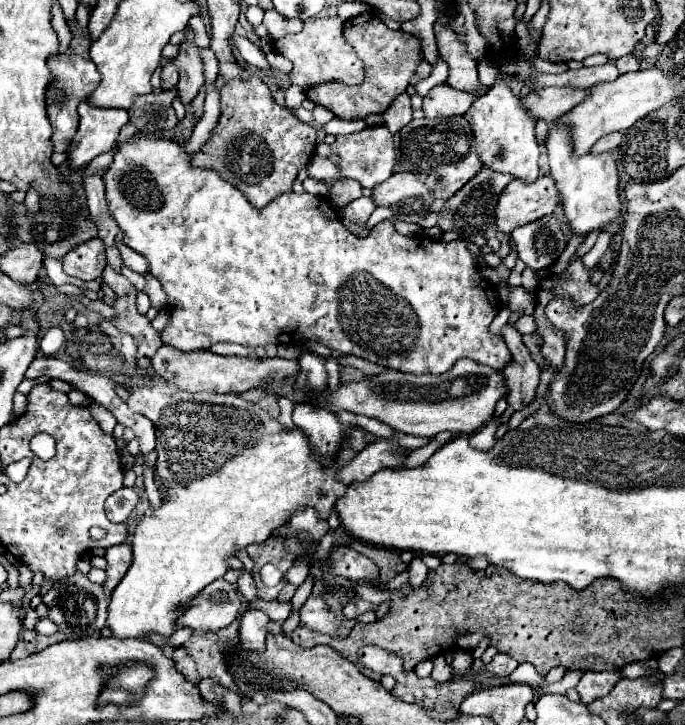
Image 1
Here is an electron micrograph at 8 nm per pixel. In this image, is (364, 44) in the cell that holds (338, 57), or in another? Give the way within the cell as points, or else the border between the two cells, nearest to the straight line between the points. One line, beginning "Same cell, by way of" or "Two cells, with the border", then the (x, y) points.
Two cells, with the border (311, 86), (330, 81), (339, 81), (351, 86), (360, 85), (360, 83), (364, 82), (365, 65), (355, 52), (355, 49), (344, 38), (344, 21)

